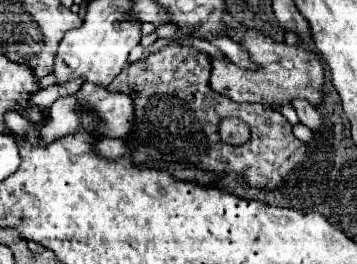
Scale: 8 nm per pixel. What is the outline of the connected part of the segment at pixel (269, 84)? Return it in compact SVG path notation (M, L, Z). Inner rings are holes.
M235 27L229 29L229 35L235 41L241 41L247 45L247 51L251 55L251 61L259 63L259 71L241 69L229 61L217 61L213 59L213 73L211 73L211 87L217 93L223 93L231 97L237 103L261 103L265 107L275 105L293 105L295 99L305 99L313 107L323 103L323 65L319 57L313 51L307 51L303 47L287 47L283 43L275 43L271 37L263 35L261 31L247 29L247 27Z

